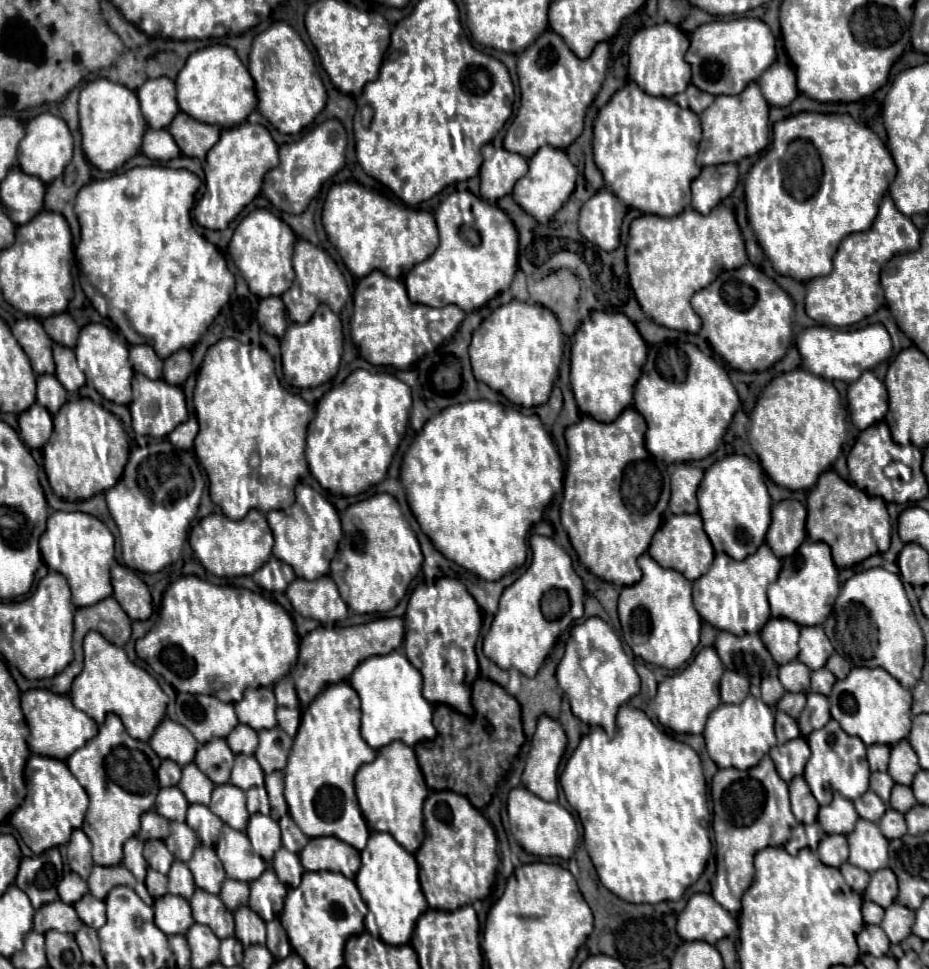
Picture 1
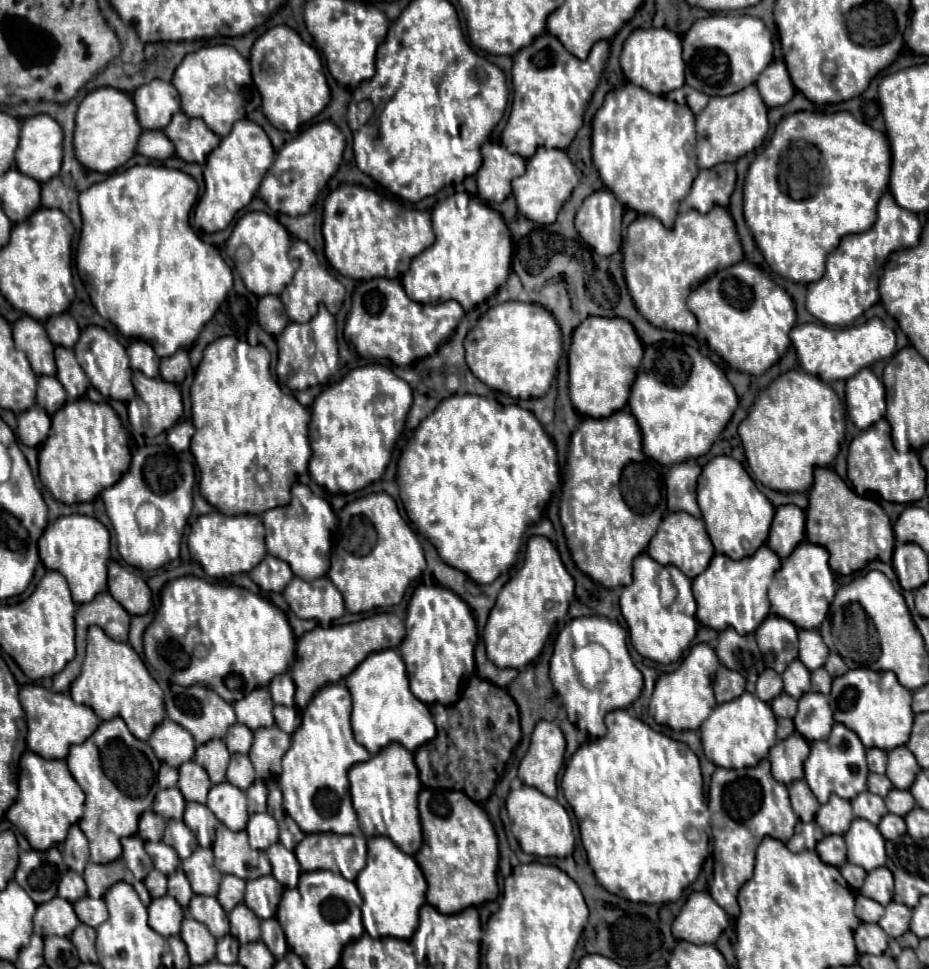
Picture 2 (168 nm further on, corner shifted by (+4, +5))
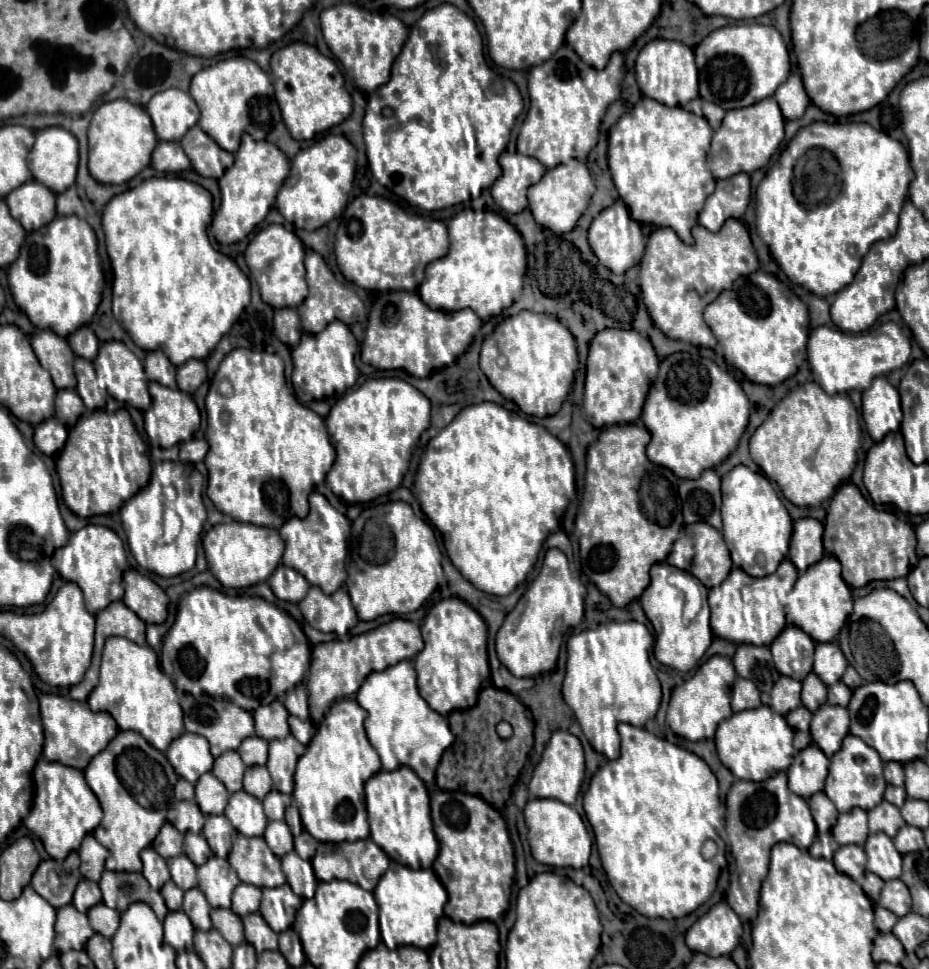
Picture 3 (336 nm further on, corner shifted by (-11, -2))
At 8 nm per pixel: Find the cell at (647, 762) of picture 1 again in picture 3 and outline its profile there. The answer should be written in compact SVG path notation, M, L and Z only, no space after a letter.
M620 724L618 732L620 732L620 738L622 738L620 758L602 764L598 768L598 772L594 774L590 786L588 786L586 794L584 794L584 812L590 826L592 826L592 830L594 830L594 836L596 836L596 848L598 848L598 854L600 854L600 860L602 860L602 868L604 868L604 872L608 876L610 886L620 896L620 900L630 904L636 912L640 912L640 914L644 914L648 918L666 918L666 920L684 918L684 916L692 914L700 904L704 904L710 898L710 894L716 888L718 876L720 876L722 868L727 864L725 843L723 843L719 835L719 830L716 829L725 828L725 810L720 801L720 796L718 796L718 780L716 780L716 776L712 774L712 770L708 768L708 764L702 758L698 758L696 754L692 754L692 752L688 752L684 748L678 748L678 746L670 744L668 740L662 740L662 738L654 736L652 732L648 732L644 728L636 728L636 726L630 726L630 724Z

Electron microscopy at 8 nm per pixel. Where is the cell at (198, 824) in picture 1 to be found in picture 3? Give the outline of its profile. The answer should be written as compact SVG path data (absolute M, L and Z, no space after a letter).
M220 814L220 816L206 816L206 824L204 824L204 838L208 840L212 852L220 858L226 858L232 846L232 836L234 836L234 828L230 824L230 820Z

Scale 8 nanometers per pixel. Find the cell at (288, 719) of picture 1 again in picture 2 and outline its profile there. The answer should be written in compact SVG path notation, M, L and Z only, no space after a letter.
M275 705L273 709L273 717L275 717L275 723L277 727L285 729L285 733L293 733L297 729L297 717L299 717L299 711L297 707L283 707L283 705Z

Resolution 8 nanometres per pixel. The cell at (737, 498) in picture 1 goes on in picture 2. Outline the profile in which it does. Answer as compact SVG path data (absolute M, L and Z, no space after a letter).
M727 455L713 457L699 477L697 503L707 525L707 533L717 553L731 559L743 559L753 555L769 535L769 521L773 521L771 501L755 487L745 467Z

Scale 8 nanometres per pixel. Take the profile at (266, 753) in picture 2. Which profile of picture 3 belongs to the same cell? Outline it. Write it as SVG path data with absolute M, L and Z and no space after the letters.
M286 736L284 740L270 742L270 756L268 756L266 768L278 792L292 794L296 764L304 752L306 752L306 746L302 746L294 736Z

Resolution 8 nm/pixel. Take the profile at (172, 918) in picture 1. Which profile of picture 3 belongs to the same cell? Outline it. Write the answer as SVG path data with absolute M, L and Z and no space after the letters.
M170 912L164 920L164 942L170 944L176 952L192 950L194 926L184 912Z

